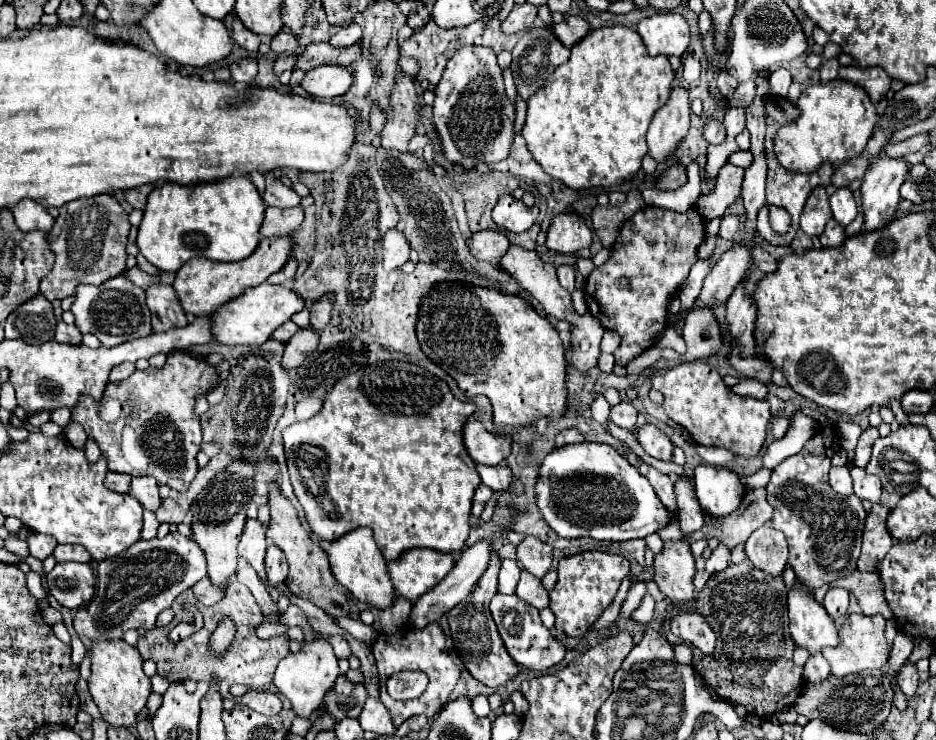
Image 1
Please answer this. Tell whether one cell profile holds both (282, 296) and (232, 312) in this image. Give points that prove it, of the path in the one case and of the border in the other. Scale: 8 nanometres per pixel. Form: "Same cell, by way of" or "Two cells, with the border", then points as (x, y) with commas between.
Same cell, by way of (258, 312)

